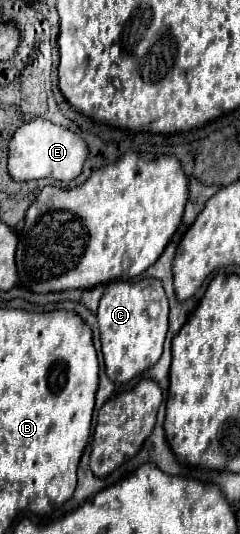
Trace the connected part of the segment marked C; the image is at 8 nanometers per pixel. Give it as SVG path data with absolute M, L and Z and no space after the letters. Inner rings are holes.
M144 277L140 281L110 283L100 299L96 317L100 327L106 375L112 383L126 383L156 365L162 355L168 331L168 301L160 279Z

